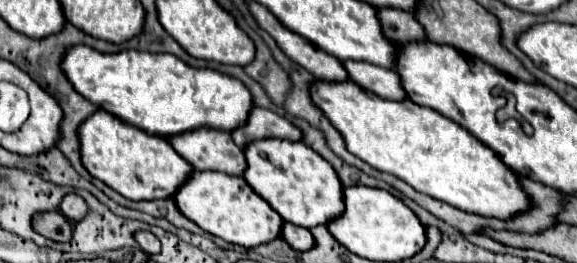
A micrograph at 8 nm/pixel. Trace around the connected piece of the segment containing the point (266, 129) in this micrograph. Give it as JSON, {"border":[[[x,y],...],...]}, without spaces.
{"border":[[[251,108],[245,124],[231,132],[231,138],[237,146],[245,148],[245,144],[259,140],[259,138],[285,138],[285,140],[299,140],[301,132],[285,118],[277,116],[265,108]]]}

